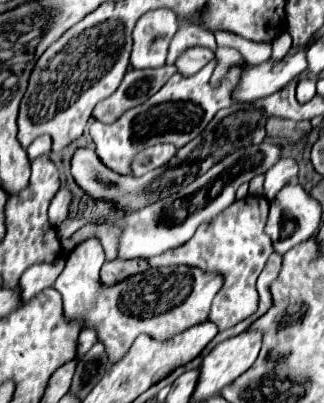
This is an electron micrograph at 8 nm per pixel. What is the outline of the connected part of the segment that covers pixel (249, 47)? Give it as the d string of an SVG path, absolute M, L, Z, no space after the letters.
M217 32L215 40L217 40L217 46L229 46L229 48L239 50L249 66L261 64L261 62L271 58L271 46L269 44L249 42L241 36L235 36L235 34L229 34L229 32Z

